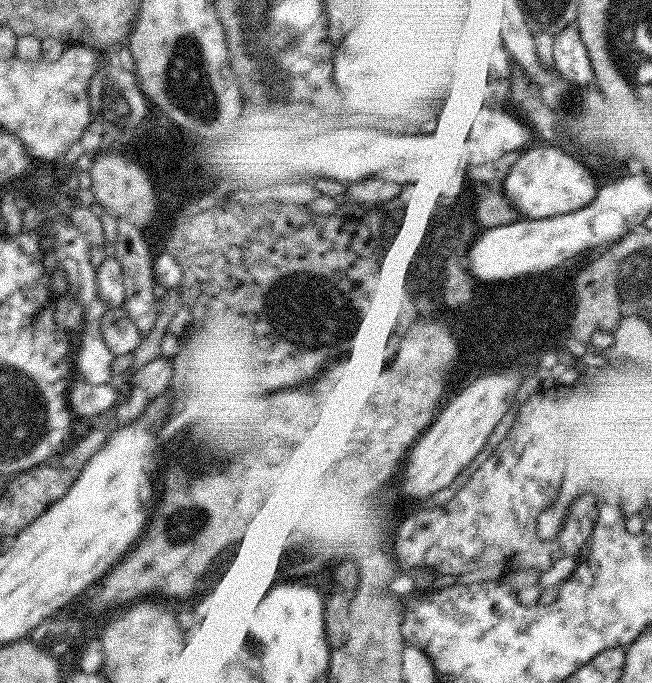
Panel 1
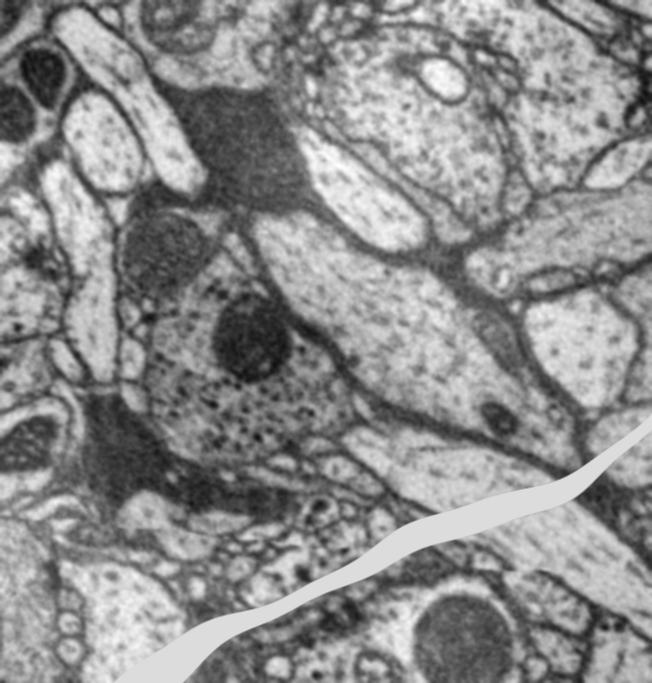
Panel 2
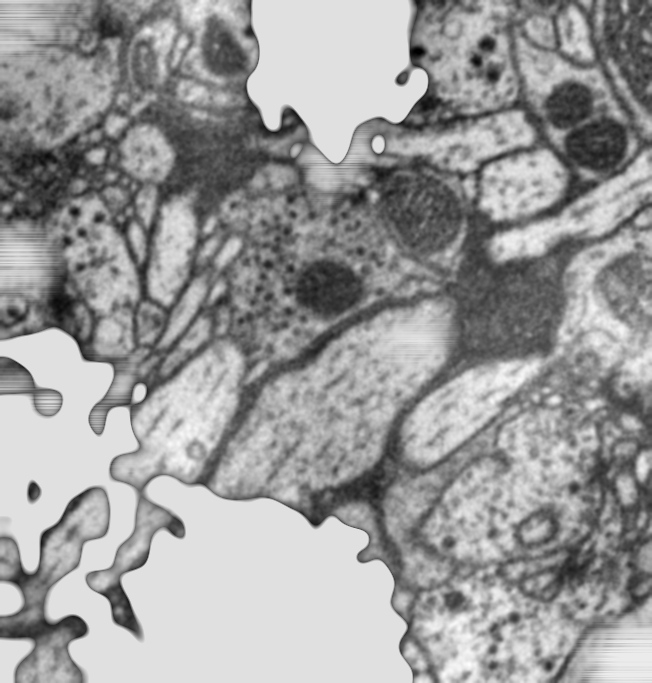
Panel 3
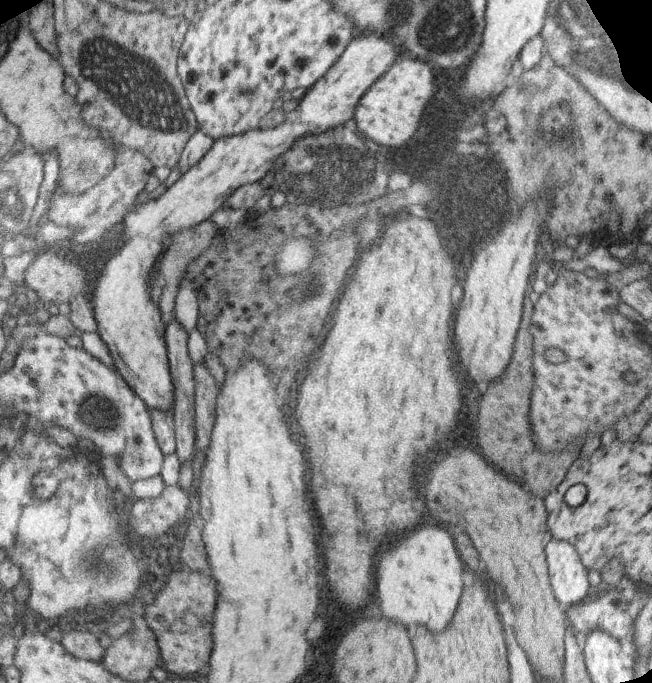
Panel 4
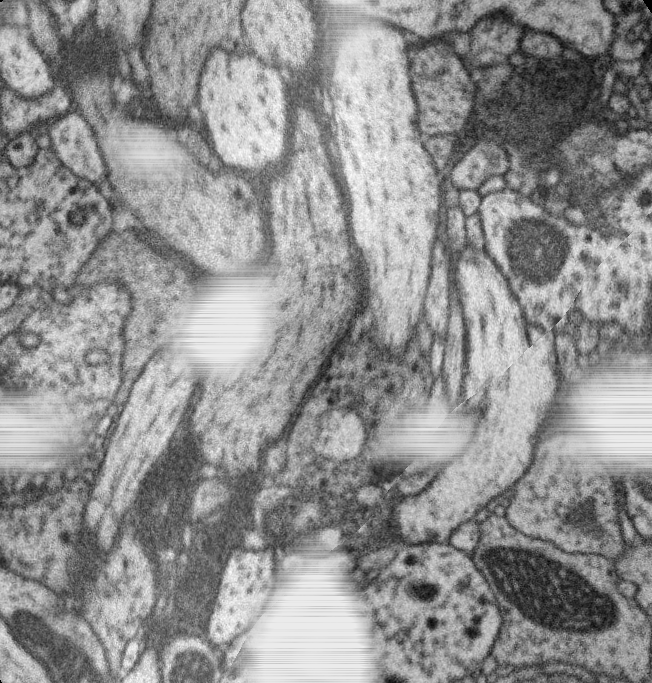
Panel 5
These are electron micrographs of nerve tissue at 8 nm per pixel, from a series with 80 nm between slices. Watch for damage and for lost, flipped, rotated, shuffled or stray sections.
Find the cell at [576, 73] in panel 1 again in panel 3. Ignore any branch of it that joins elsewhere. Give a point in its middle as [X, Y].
[573, 27]

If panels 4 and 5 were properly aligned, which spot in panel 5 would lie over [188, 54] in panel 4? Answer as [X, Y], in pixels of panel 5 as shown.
[489, 623]

